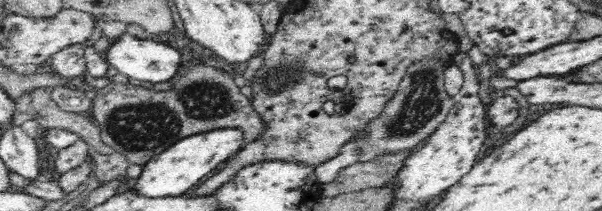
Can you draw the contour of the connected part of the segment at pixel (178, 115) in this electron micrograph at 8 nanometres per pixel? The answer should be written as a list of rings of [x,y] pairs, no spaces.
[[[206,63],[190,64],[186,69],[182,68],[182,75],[174,77],[170,84],[170,91],[156,93],[152,88],[145,89],[136,85],[111,83],[96,91],[96,97],[91,99],[92,109],[88,114],[99,126],[101,140],[116,152],[124,155],[130,164],[139,164],[143,167],[154,155],[162,153],[164,149],[178,143],[180,139],[213,129],[237,126],[244,129],[244,139],[247,142],[248,139],[250,141],[260,139],[269,128],[264,118],[259,116],[257,109],[254,109],[251,100],[240,93],[232,75],[223,70],[208,66]]]

